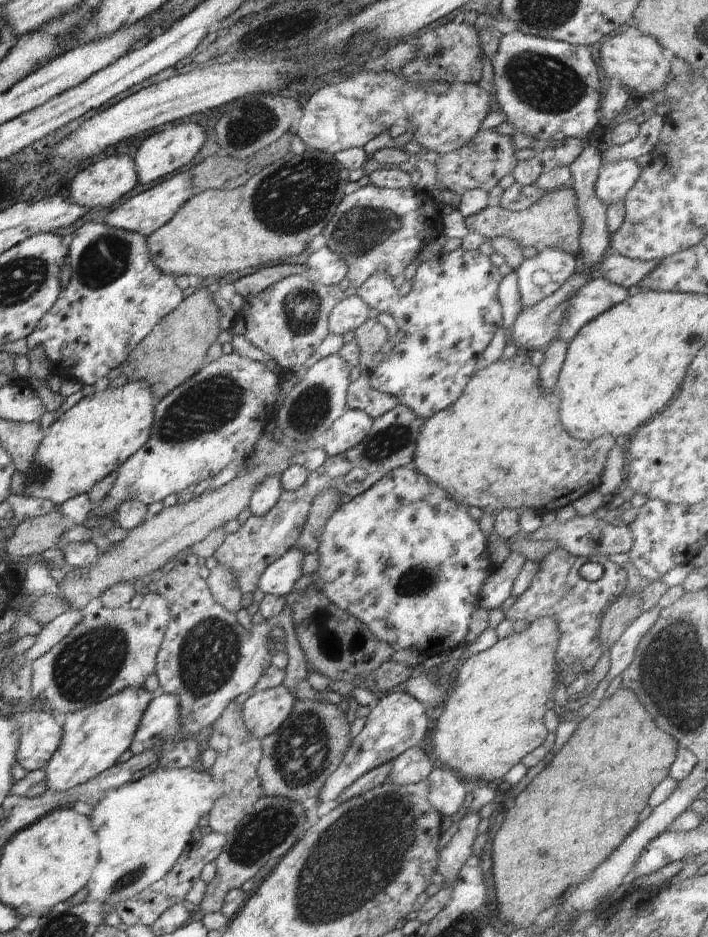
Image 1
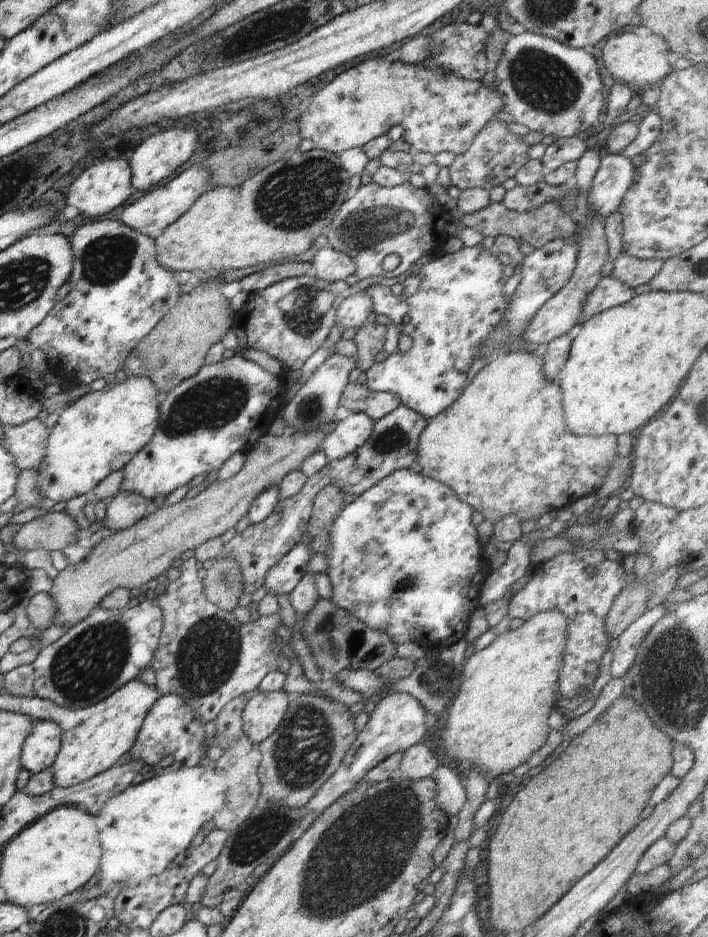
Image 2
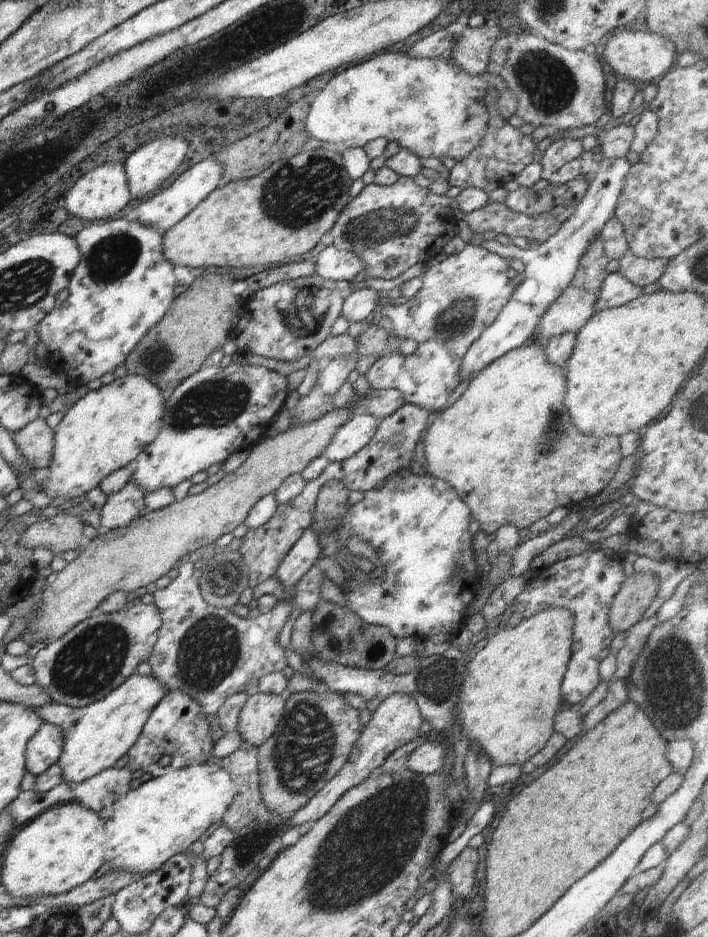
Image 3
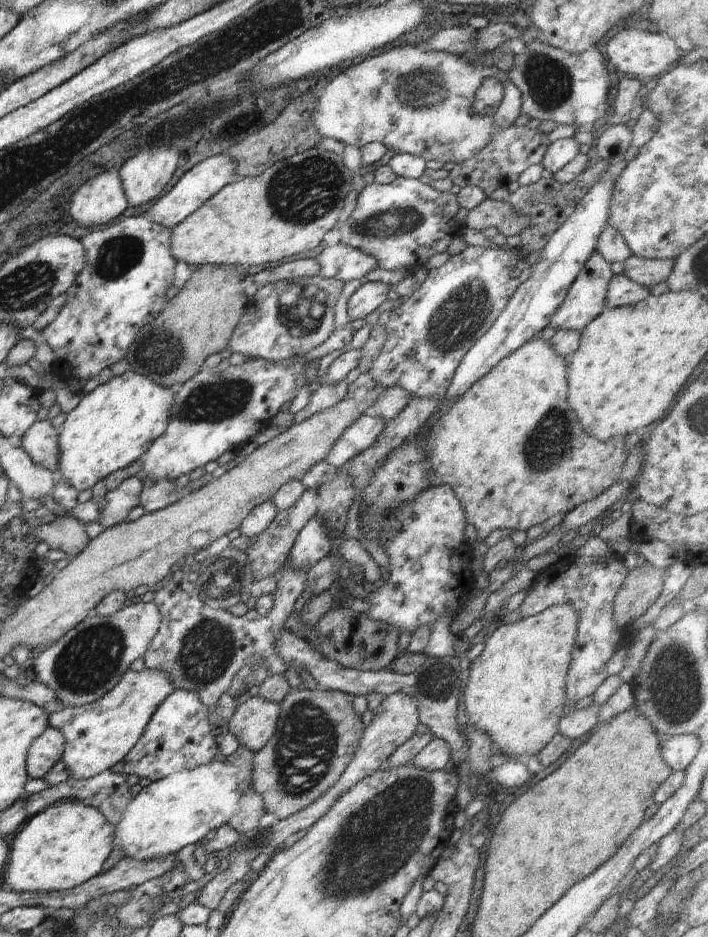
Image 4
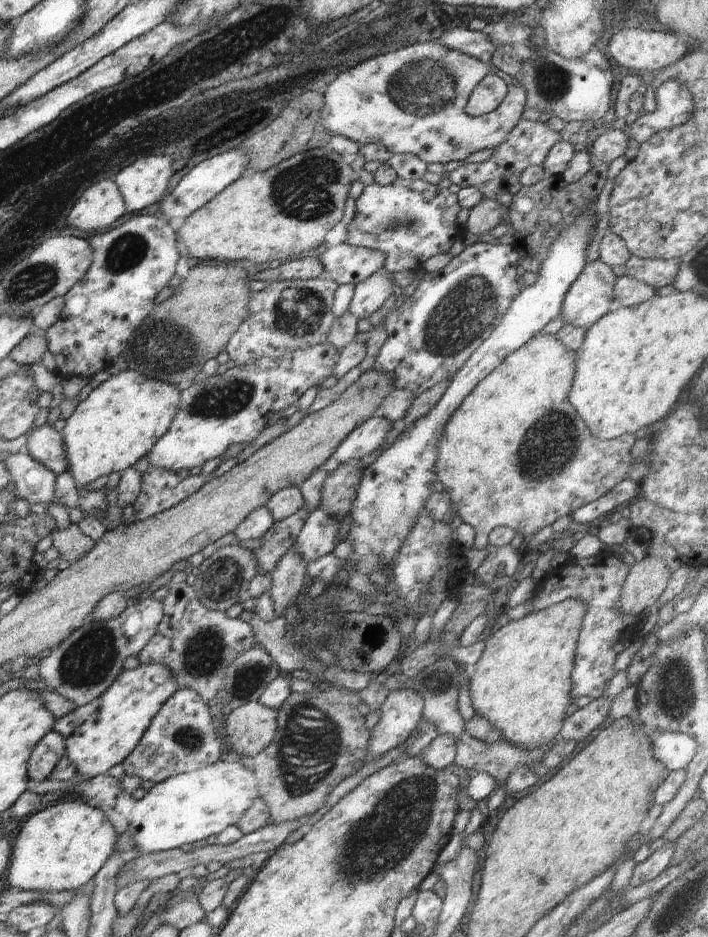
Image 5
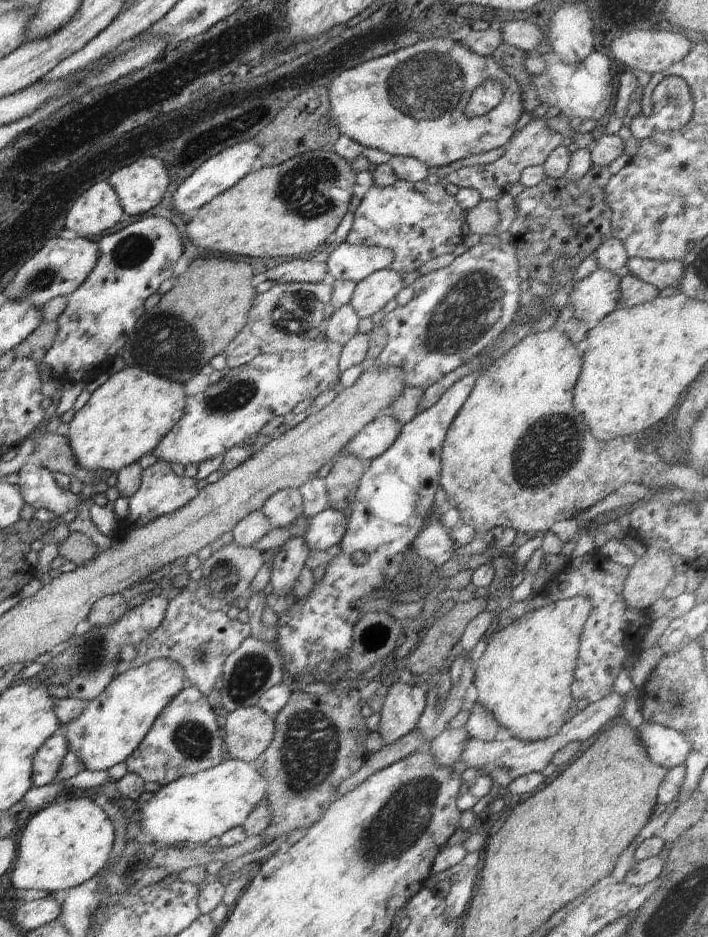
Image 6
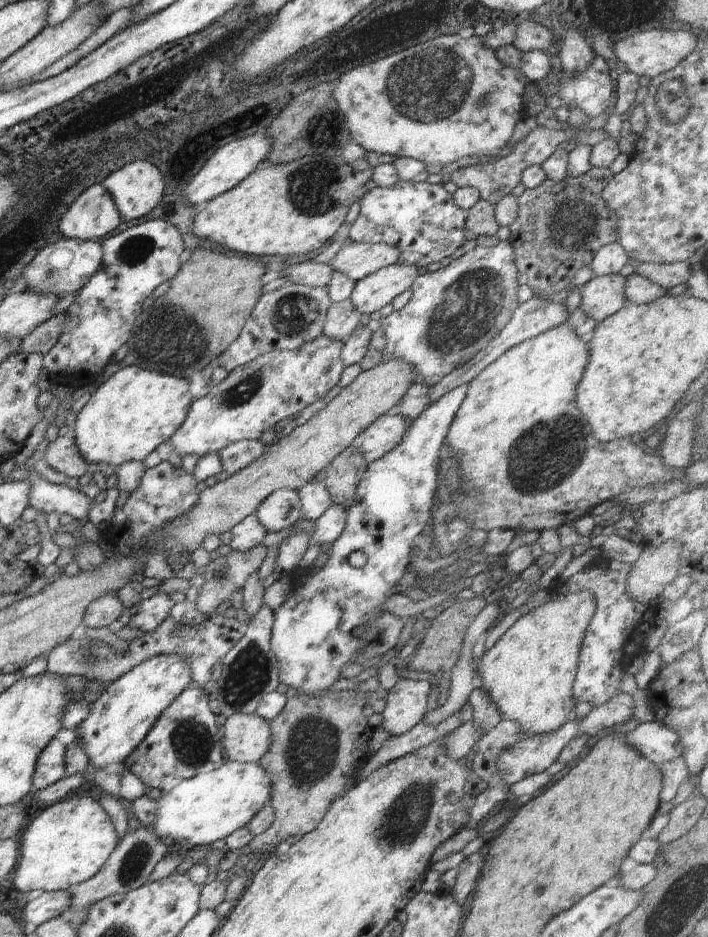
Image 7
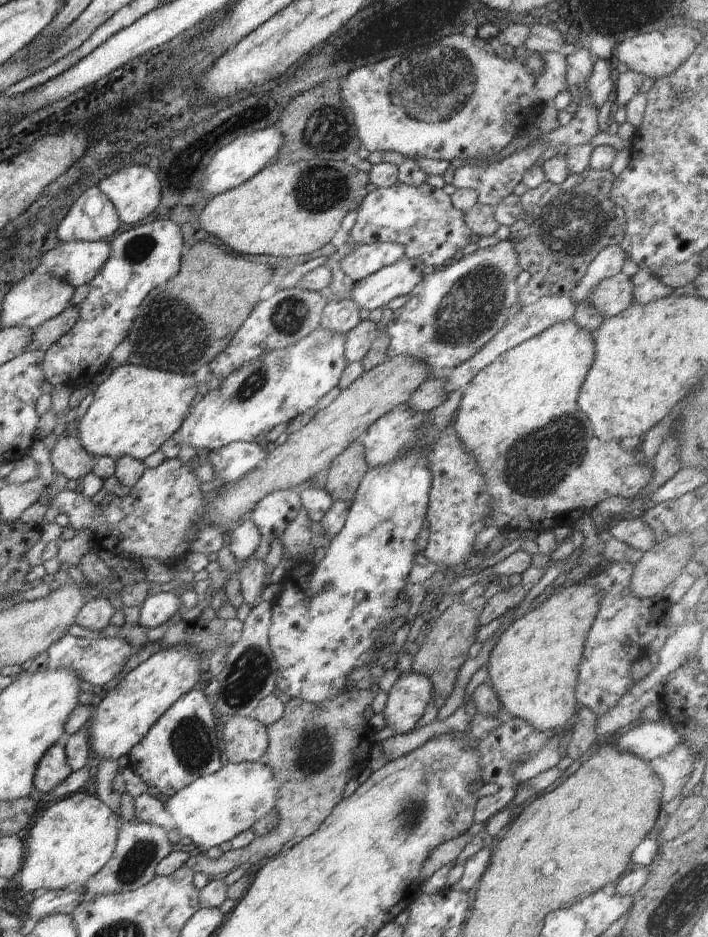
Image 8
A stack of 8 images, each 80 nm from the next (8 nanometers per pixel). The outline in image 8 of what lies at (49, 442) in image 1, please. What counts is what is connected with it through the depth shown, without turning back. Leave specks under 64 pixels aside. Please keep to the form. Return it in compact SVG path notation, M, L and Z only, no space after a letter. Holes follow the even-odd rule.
M126 362L115 368L94 392L94 399L79 423L78 440L96 458L110 456L113 460L129 456L143 461L154 454L166 440L170 440L190 413L192 401L198 394L193 375L151 369Z

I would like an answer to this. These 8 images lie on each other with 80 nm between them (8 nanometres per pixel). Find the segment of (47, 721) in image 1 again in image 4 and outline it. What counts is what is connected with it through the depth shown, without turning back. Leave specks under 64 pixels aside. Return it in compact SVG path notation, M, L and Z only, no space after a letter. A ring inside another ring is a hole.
M51 725L30 744L26 760L26 772L30 778L42 779L46 772L61 761L64 736Z

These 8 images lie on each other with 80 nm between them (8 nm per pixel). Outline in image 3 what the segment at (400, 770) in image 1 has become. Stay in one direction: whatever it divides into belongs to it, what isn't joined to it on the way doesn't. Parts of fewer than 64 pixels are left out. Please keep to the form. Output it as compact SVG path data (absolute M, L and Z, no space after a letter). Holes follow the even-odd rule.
M425 740L410 754L406 768L420 775L441 773L448 757L446 752L445 746L437 741Z

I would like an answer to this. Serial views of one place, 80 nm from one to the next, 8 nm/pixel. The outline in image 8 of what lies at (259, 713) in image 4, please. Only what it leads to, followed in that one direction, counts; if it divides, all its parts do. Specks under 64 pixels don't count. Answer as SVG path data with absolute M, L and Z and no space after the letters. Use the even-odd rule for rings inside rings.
M233 716L220 732L224 759L230 763L257 763L267 752L267 727L256 719Z

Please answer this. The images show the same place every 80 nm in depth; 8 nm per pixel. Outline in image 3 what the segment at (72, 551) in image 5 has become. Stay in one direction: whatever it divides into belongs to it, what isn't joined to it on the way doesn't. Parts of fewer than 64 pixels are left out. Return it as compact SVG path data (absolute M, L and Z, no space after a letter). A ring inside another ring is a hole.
M57 515L31 524L22 534L21 543L29 549L44 546L54 554L78 550L84 522L74 515Z

